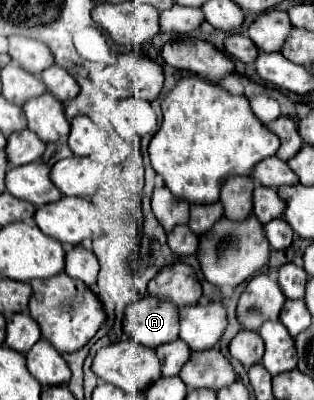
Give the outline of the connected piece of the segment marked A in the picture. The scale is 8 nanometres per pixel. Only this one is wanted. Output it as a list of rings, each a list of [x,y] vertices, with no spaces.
[[[142,297],[126,309],[124,331],[150,349],[170,343],[178,339],[178,307],[154,297]]]

